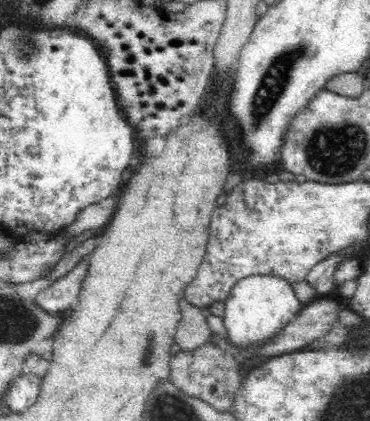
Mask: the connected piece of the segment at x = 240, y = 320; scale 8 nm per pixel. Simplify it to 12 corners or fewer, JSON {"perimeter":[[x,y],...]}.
{"perimeter":[[247,275],[231,288],[224,326],[234,345],[261,343],[304,308],[292,281]]}

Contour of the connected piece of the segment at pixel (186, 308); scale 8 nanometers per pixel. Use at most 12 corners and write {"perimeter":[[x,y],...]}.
{"perimeter":[[180,302],[174,340],[190,353],[210,343],[212,333],[201,310]]}

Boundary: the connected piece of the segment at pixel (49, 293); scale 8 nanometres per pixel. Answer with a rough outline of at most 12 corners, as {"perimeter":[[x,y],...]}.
{"perimeter":[[89,259],[38,292],[42,310],[57,313],[75,306]]}

